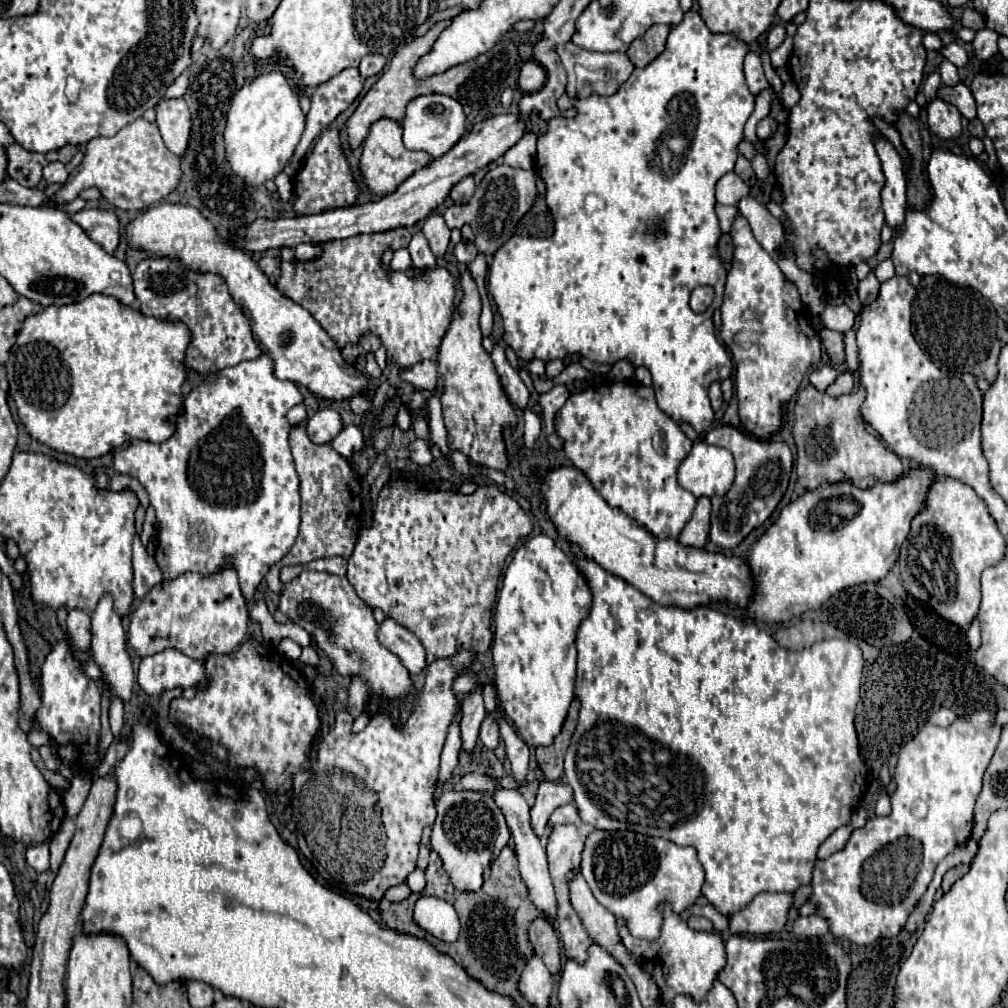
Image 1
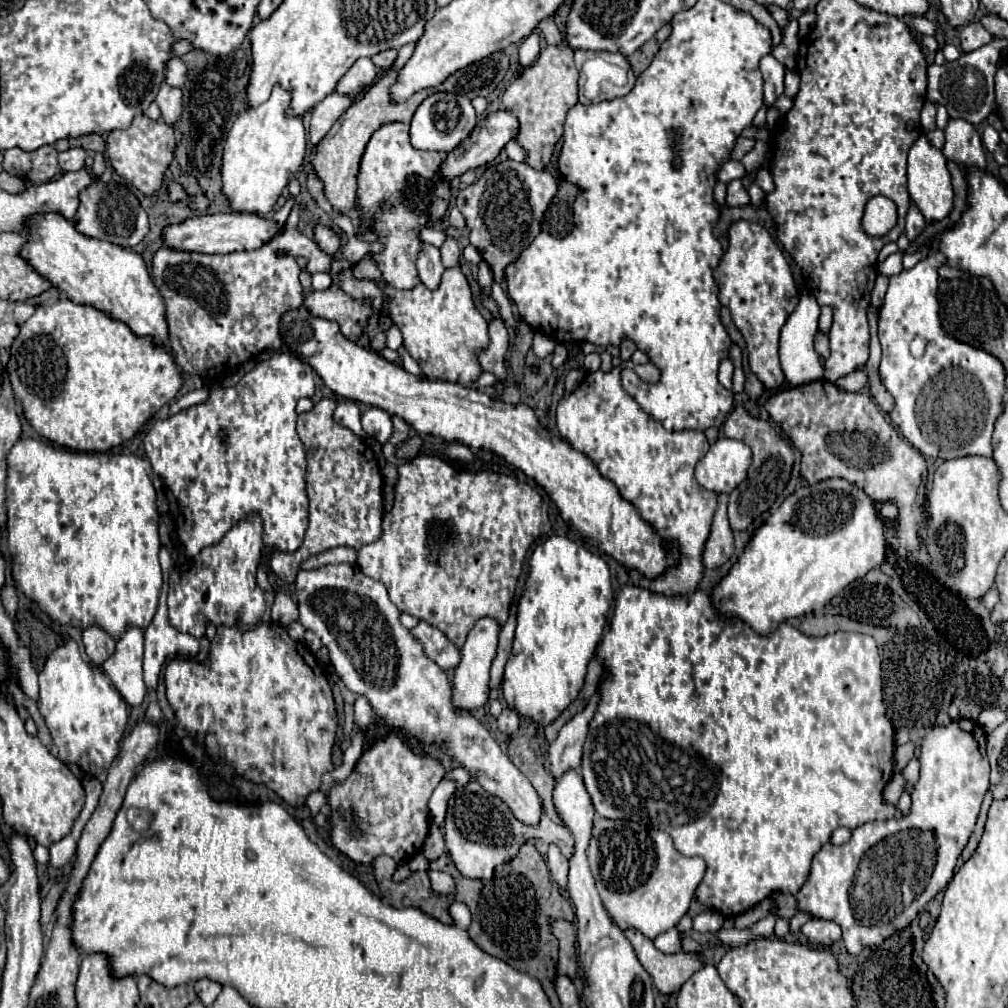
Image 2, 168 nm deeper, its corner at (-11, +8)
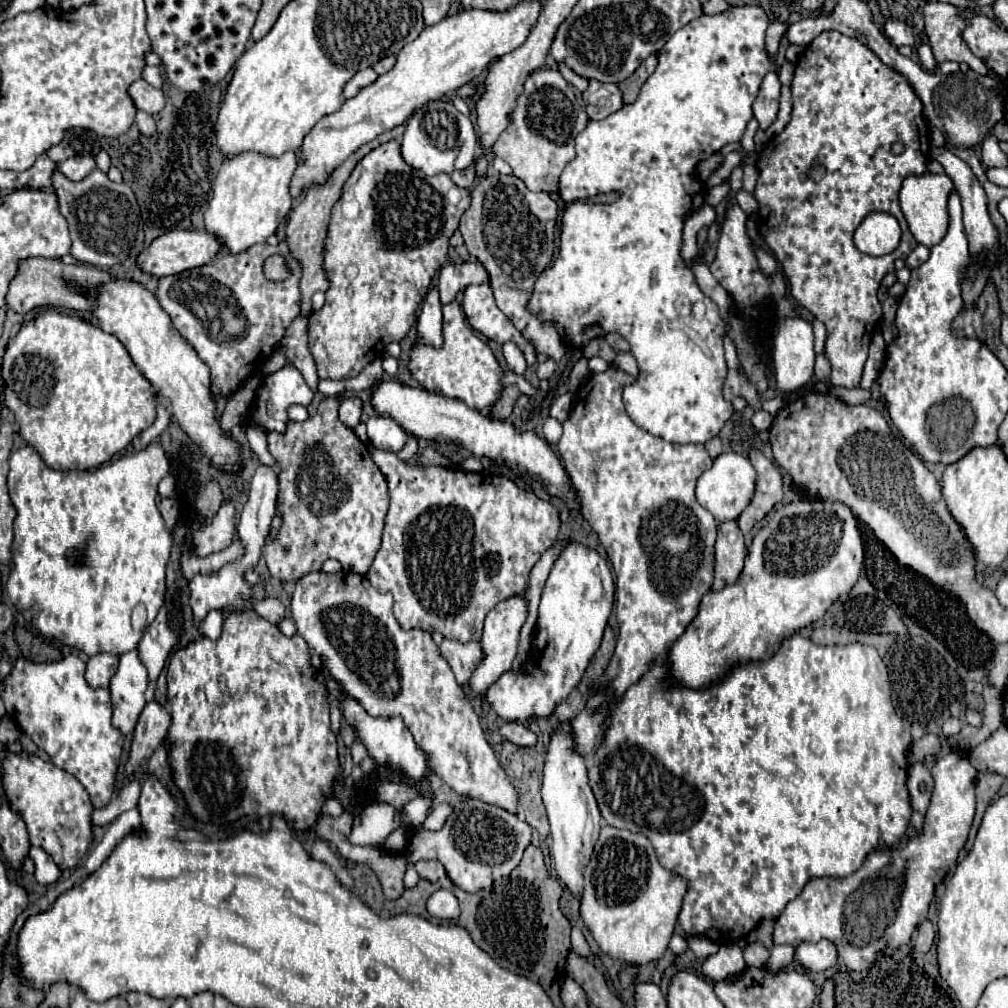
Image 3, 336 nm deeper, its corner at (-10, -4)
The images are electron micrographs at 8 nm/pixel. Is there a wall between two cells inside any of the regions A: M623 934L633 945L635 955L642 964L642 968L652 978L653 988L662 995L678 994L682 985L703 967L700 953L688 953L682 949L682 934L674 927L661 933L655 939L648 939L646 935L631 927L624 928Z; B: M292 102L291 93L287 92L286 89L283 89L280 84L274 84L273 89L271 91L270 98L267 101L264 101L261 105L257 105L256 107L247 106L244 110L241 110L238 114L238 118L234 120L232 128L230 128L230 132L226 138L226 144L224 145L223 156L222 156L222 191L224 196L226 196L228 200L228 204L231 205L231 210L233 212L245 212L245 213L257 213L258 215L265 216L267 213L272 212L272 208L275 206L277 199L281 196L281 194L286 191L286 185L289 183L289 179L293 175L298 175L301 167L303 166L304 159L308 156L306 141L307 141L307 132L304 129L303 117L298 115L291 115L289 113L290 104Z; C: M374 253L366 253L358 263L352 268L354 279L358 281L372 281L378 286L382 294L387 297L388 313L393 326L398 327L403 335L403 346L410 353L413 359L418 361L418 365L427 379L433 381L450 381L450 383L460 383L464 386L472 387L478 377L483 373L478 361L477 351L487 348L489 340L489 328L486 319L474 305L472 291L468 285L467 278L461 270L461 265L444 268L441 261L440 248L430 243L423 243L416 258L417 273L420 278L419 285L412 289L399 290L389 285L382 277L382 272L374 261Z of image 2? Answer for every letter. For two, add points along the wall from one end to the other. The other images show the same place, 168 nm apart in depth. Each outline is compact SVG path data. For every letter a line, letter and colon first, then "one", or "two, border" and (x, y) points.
A: two, border (653, 939), (653, 944), (660, 951), (667, 954), (683, 950)
B: one
C: two, border (445, 268), (435, 288), (430, 289), (421, 282)

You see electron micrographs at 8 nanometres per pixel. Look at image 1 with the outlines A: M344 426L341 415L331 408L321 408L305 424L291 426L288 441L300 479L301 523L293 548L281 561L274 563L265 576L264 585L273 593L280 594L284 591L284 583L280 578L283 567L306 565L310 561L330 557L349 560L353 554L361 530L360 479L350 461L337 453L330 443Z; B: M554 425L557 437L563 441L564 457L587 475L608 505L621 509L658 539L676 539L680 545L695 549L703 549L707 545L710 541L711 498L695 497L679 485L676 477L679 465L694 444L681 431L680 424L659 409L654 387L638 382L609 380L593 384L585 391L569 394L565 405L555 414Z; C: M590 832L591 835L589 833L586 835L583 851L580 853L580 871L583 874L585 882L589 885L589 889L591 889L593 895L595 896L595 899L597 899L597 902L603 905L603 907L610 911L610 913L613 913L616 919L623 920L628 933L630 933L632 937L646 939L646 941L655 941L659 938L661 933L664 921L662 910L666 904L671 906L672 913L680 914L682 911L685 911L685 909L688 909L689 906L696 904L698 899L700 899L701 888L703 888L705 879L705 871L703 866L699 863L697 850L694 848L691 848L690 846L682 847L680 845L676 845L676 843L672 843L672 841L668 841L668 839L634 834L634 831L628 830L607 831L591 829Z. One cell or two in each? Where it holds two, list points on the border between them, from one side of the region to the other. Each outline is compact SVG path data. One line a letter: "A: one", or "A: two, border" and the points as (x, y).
A: two, border (305, 424), (307, 435), (313, 441), (318, 444), (329, 443)
B: two, border (698, 498), (692, 515), (679, 533), (678, 539)
C: one

